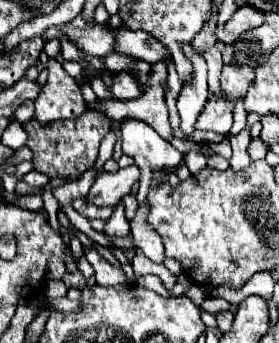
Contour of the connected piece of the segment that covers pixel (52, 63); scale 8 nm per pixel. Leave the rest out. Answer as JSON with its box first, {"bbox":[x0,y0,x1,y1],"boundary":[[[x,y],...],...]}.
{"bbox":[35,58,103,124],"boundary":[[[49,58],[47,60],[47,82],[43,84],[39,96],[35,98],[35,120],[45,124],[51,120],[61,120],[61,118],[79,118],[87,110],[87,102],[81,96],[81,88],[85,82],[91,82],[91,78],[103,78],[103,74],[99,70],[91,74],[83,72],[83,82],[79,82],[65,72],[65,68],[61,66],[57,58]]]}

